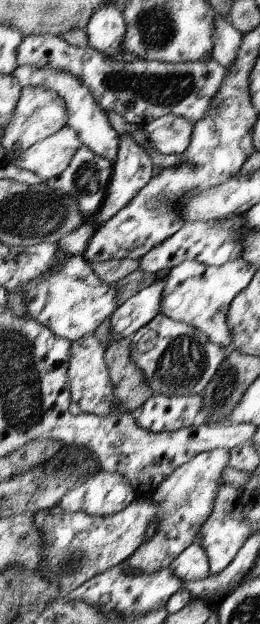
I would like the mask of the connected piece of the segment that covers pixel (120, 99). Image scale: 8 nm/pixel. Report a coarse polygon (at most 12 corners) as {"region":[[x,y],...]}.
{"region":[[28,35],[17,68],[74,75],[140,127],[174,115],[196,124],[227,75],[195,63],[116,61],[62,36]]}

